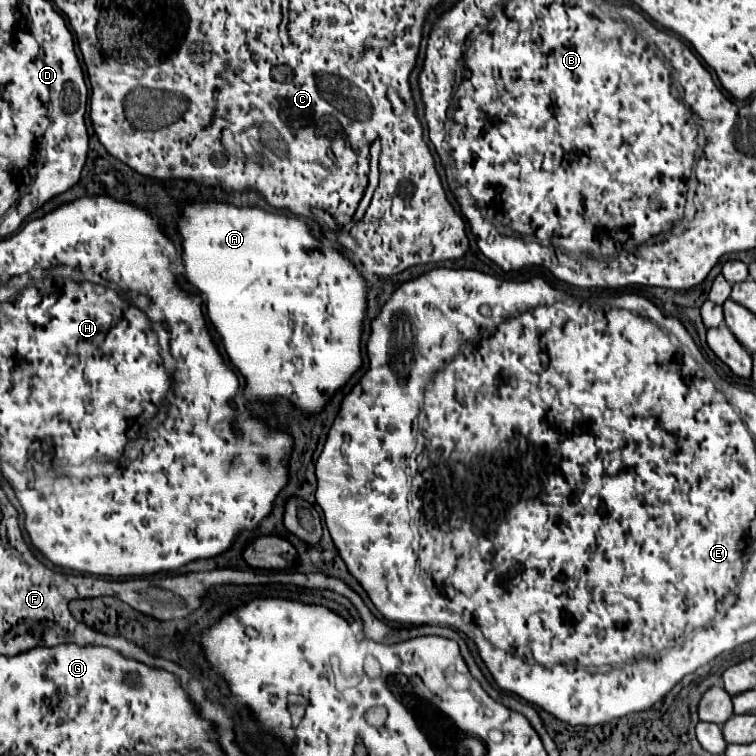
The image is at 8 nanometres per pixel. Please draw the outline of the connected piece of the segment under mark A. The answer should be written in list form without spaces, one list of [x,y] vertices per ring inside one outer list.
[[[192,203],[186,205],[180,217],[178,231],[184,239],[184,253],[182,253],[182,263],[188,281],[200,291],[200,297],[204,303],[208,303],[208,319],[214,325],[214,329],[220,333],[222,343],[226,347],[226,353],[230,355],[230,361],[242,371],[242,375],[248,381],[248,397],[264,399],[275,403],[276,397],[290,399],[296,407],[300,407],[306,415],[320,411],[324,403],[330,399],[332,391],[342,387],[352,373],[362,365],[360,359],[360,335],[362,335],[362,321],[364,321],[364,311],[366,311],[366,283],[362,275],[356,271],[352,261],[338,253],[336,249],[324,247],[320,241],[316,241],[310,235],[308,225],[298,219],[298,217],[282,217],[282,215],[270,215],[260,209],[238,209],[232,205],[224,203]]]

